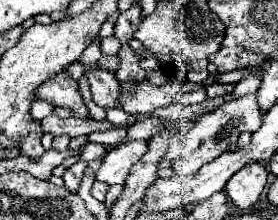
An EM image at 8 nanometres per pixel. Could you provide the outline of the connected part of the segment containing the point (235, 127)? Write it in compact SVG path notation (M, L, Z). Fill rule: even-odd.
M250 93L242 99L232 99L224 105L220 105L216 111L204 115L190 133L186 135L174 135L172 137L172 143L168 147L168 153L166 157L172 161L172 169L180 175L186 175L186 173L196 173L204 163L216 159L220 153L224 153L226 145L228 143L234 143L238 139L240 133L248 131L248 133L254 133L260 129L260 123L262 123L262 115L260 113L260 105L256 103L256 93Z

